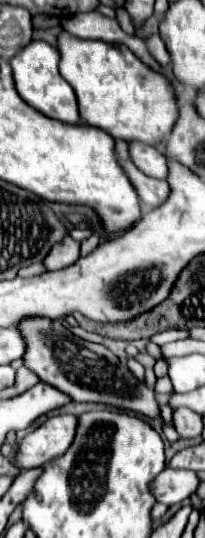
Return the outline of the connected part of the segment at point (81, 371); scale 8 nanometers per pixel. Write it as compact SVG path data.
M28 318L20 324L20 330L26 338L24 364L36 372L42 382L68 394L74 402L100 402L148 418L160 418L160 406L154 390L146 382L138 380L132 370L104 346L84 342L60 322L48 318Z

